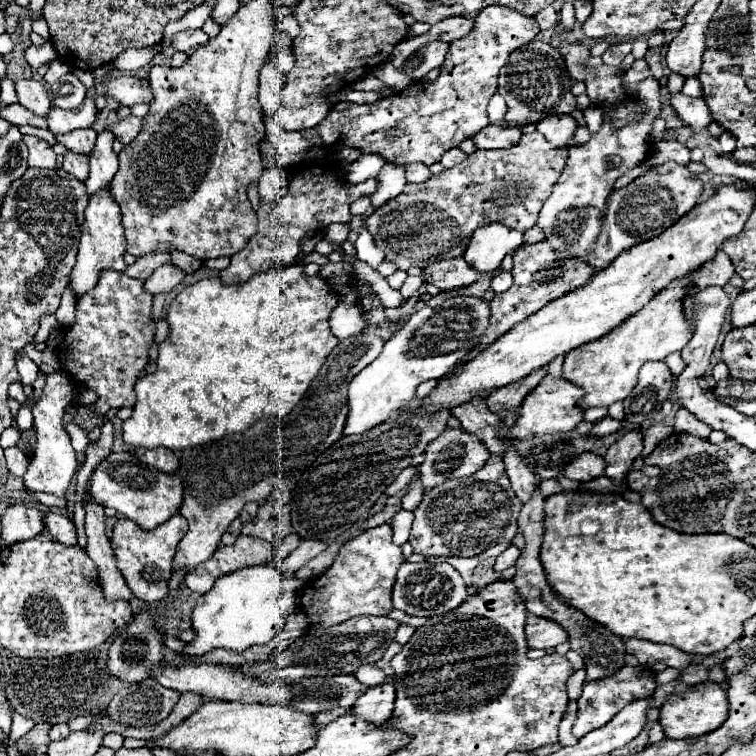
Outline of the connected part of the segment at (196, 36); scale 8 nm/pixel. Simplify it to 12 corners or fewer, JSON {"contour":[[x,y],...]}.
{"contour":[[204,29],[174,35],[172,47],[188,51],[208,43]]}

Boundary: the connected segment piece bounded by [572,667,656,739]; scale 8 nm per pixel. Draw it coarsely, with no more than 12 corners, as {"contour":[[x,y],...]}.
{"contour":[[622,667],[584,683],[572,733],[606,725],[656,689],[648,667]]}

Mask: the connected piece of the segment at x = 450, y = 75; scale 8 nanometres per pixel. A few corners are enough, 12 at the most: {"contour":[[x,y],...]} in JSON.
{"contour":[[490,5],[440,77],[370,105],[324,147],[432,165],[488,125],[500,67],[534,17]]}

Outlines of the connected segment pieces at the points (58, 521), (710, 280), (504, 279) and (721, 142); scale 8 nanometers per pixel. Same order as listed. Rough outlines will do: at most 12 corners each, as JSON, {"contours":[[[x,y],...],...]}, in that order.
{"contours":[[[48,511],[44,525],[52,539],[76,543],[70,517]],[[724,251],[692,271],[698,287],[724,287],[734,265]],[[498,273],[492,279],[492,289],[502,293],[510,289],[512,273]],[[724,131],[718,139],[720,153],[732,153],[736,139]]]}

